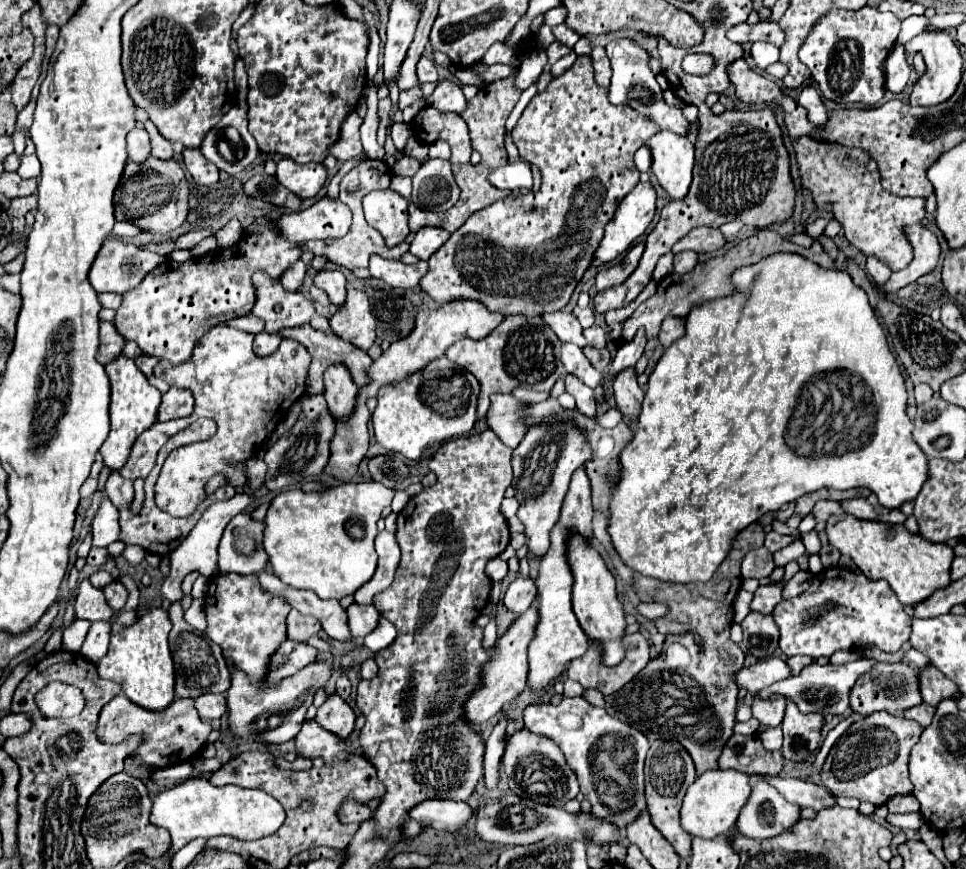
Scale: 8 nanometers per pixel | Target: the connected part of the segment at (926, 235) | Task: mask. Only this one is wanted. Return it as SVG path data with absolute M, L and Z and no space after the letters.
M910 225L910 227L904 227L904 231L914 249L914 259L906 269L892 273L890 279L884 285L880 285L880 291L884 293L896 293L908 283L914 283L918 277L930 273L936 267L940 257L940 245L932 231L928 231L922 225Z

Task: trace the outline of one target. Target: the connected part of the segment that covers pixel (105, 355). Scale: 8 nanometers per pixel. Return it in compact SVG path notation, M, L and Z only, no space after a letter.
M102 321L100 323L100 349L96 355L98 363L102 363L102 365L110 363L110 359L116 359L118 355L122 355L122 349L124 349L122 335L116 333L112 323Z

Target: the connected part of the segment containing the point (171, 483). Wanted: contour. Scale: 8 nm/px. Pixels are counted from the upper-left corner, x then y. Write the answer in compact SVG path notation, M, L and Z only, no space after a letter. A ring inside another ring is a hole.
M216 325L206 333L206 337L196 343L186 363L160 361L154 369L154 375L168 385L192 391L196 401L194 413L184 419L154 423L148 431L144 431L132 447L126 467L118 471L122 477L132 481L136 477L146 477L156 465L156 451L160 451L160 447L174 433L186 429L190 421L198 417L210 417L218 425L216 435L208 441L181 446L180 449L173 450L165 460L155 485L155 503L172 517L186 517L196 509L200 501L204 501L204 485L212 475L224 473L230 479L230 485L244 485L244 461L254 455L254 449L260 449L264 439L276 429L276 425L288 415L296 399L300 399L306 391L310 353L302 343L294 339L282 339L276 353L260 359L252 351L252 341L252 333ZM264 363L268 371L262 371Z

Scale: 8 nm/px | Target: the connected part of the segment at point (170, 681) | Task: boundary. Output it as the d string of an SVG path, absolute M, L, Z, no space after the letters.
M152 607L138 617L138 621L118 635L110 637L108 653L96 663L102 679L120 683L124 695L148 711L164 711L174 699L174 663L168 647L168 633L172 629L170 617L162 607Z

